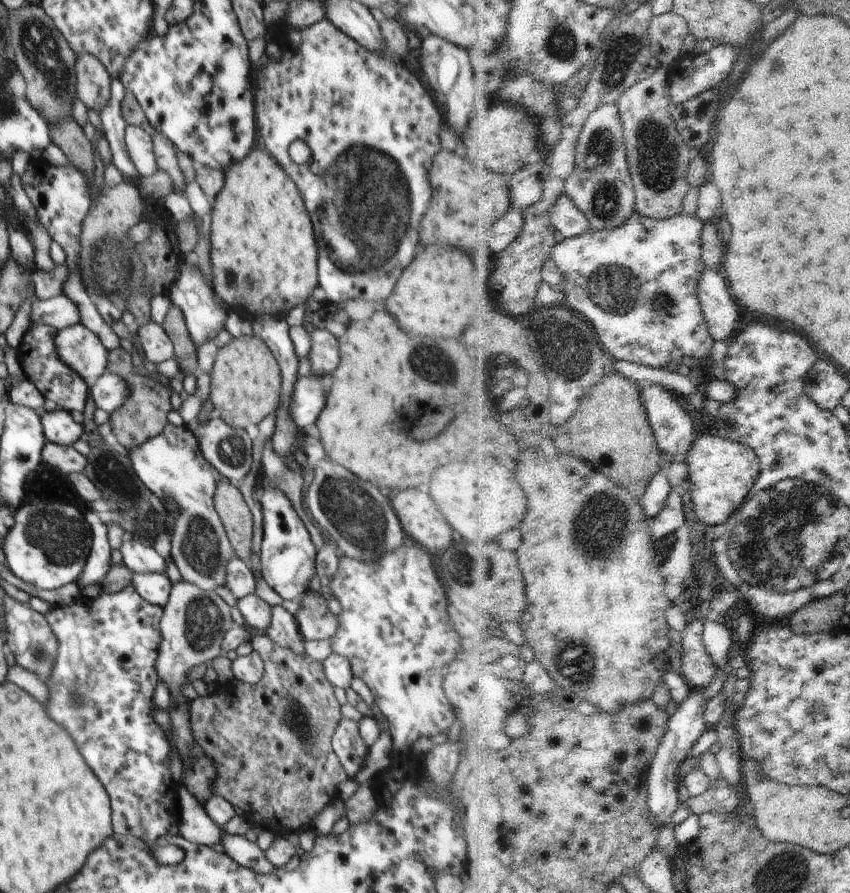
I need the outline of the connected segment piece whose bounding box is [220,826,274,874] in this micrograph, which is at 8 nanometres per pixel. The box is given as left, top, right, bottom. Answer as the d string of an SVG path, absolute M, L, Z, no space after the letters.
M224 827L221 835L221 844L225 854L234 860L235 864L249 869L257 874L269 874L274 866L266 859L264 851L254 842L249 842L245 836L228 834Z

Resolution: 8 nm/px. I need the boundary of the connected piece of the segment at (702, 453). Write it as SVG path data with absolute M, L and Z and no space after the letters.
M699 436L686 462L691 467L691 494L694 510L700 521L709 527L728 523L728 520L748 501L750 492L761 480L761 458L749 445L720 438Z

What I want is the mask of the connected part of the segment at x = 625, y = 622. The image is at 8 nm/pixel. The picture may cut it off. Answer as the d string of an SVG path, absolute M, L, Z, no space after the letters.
M524 448L520 458L520 466L515 468L520 484L526 488L530 496L530 512L524 520L524 544L518 550L522 570L526 572L527 596L529 608L521 626L527 635L527 642L534 648L537 659L552 674L552 677L562 688L569 689L580 700L589 701L603 711L614 713L623 712L626 708L634 707L647 699L653 699L667 671L669 665L668 650L672 646L670 640L669 611L673 607L672 600L666 596L666 578L660 574L662 570L654 562L642 562L644 550L653 542L654 536L650 521L643 515L642 500L633 496L626 488L616 485L604 472L594 464L583 460L571 453L560 454L556 458L546 456L542 450Z

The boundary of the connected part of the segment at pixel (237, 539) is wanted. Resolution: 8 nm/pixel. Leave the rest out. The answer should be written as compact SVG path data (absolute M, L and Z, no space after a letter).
M222 478L216 484L213 504L235 556L244 562L249 562L253 516L242 494Z

